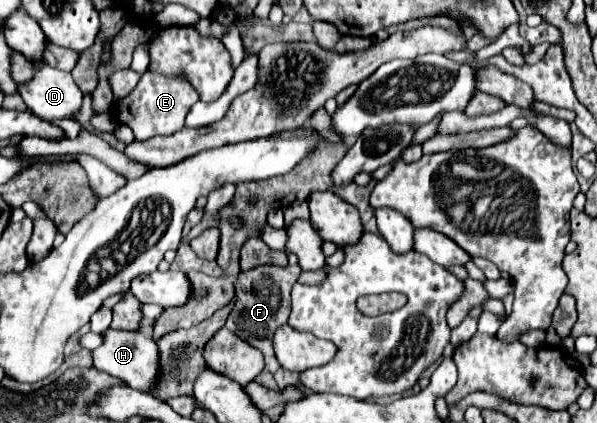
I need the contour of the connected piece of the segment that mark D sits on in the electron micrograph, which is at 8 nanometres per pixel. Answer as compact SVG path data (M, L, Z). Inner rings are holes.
M36 62L36 76L18 86L28 110L42 120L72 118L82 106L82 92L72 80L70 72L50 68L44 62Z

